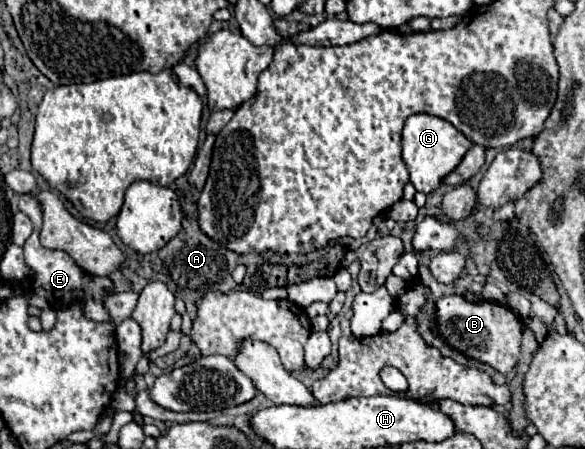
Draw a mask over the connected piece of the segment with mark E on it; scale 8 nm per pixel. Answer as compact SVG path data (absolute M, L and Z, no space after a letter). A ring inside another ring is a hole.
M22 194L20 196L20 210L32 220L32 236L26 240L24 244L24 258L26 258L26 264L34 270L34 276L28 278L30 282L30 288L34 292L40 292L42 296L46 296L54 306L60 306L64 302L70 302L74 296L78 296L80 300L84 300L84 312L86 312L86 318L90 320L96 320L96 322L106 322L110 320L110 316L106 314L106 310L102 308L102 300L112 292L112 282L108 278L102 278L102 276L92 276L92 274L86 274L66 252L62 250L48 250L44 248L40 242L38 242L38 234L40 234L40 226L42 226L42 212L40 212L40 206L38 202L34 200L32 194Z

